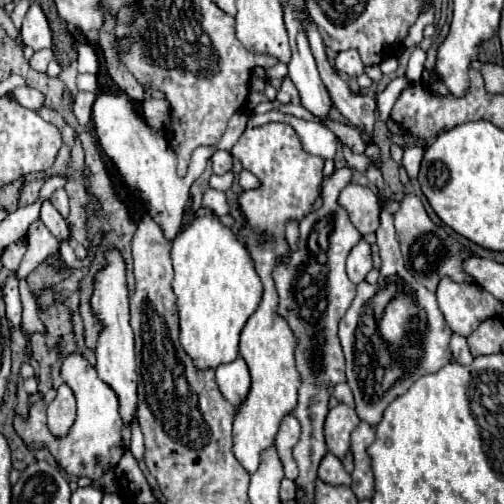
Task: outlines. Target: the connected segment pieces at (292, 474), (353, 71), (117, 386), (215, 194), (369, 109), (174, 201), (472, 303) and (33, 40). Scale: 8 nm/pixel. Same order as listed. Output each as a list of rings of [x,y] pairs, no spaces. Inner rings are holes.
[[[285,416],[283,422],[281,422],[281,428],[277,432],[277,440],[275,440],[275,448],[277,448],[277,454],[279,454],[279,460],[283,464],[283,470],[285,470],[285,476],[289,480],[295,480],[297,478],[297,464],[293,460],[293,446],[297,444],[299,440],[299,434],[301,434],[301,426],[299,422],[295,420],[295,416]]]
[[[347,50],[347,52],[339,52],[335,58],[335,68],[339,72],[345,72],[349,76],[359,76],[363,74],[365,66],[357,54],[357,50]]]
[[[111,252],[107,258],[107,268],[97,274],[91,306],[103,324],[103,332],[101,332],[99,342],[97,342],[95,370],[97,370],[99,378],[109,388],[113,388],[113,392],[117,394],[119,412],[123,416],[123,422],[127,428],[131,428],[131,422],[135,420],[135,412],[137,412],[135,342],[133,342],[133,330],[129,326],[129,292],[127,292],[127,284],[125,284],[125,262],[123,262],[119,252]]]
[[[207,190],[205,196],[203,196],[203,206],[215,210],[219,216],[225,216],[229,214],[229,204],[227,204],[227,196],[225,192],[219,192],[219,190]]]
[[[311,18],[305,20],[305,34],[309,34],[309,46],[313,50],[321,80],[331,94],[333,106],[349,120],[349,124],[353,124],[355,128],[371,134],[373,126],[375,126],[375,100],[369,98],[369,96],[351,94],[347,84],[339,78],[335,68],[329,64],[327,54],[323,52],[323,46],[317,48],[317,38],[322,37],[317,29],[317,24]]]
[[[119,90],[115,94],[111,92],[99,94],[99,98],[93,104],[93,128],[95,128],[97,140],[103,152],[111,158],[129,194],[145,204],[145,214],[153,222],[157,222],[157,226],[161,226],[165,240],[171,242],[177,236],[185,202],[189,198],[190,187],[203,173],[216,148],[204,146],[196,148],[192,154],[186,177],[179,178],[175,172],[177,158],[169,142],[137,116],[135,106],[125,90]]]
[[[443,278],[437,286],[437,302],[449,328],[459,336],[469,336],[483,320],[501,316],[503,302],[477,284],[457,284]]]
[[[35,2],[25,14],[23,26],[21,26],[21,38],[25,46],[31,46],[33,50],[51,48],[51,30],[47,24],[47,18],[41,10],[41,6]]]

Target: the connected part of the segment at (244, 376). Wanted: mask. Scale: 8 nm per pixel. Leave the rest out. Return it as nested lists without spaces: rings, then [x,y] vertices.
[[[237,356],[233,362],[221,364],[215,368],[215,380],[219,384],[221,394],[233,404],[239,406],[251,386],[251,378],[249,378],[249,370],[247,364],[241,356]]]

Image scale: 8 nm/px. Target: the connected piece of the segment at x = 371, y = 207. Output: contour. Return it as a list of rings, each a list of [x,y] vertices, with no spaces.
[[[349,184],[341,190],[339,200],[347,210],[353,226],[364,236],[375,233],[380,224],[380,208],[373,190],[357,184]]]

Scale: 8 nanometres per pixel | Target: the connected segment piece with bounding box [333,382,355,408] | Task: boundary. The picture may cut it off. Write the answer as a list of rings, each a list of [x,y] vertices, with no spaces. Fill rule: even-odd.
[[[343,382],[343,384],[337,384],[335,386],[335,390],[333,390],[333,396],[339,400],[339,402],[343,402],[343,404],[347,404],[347,406],[355,406],[353,404],[353,394],[351,394],[351,390],[349,390],[349,386]]]

